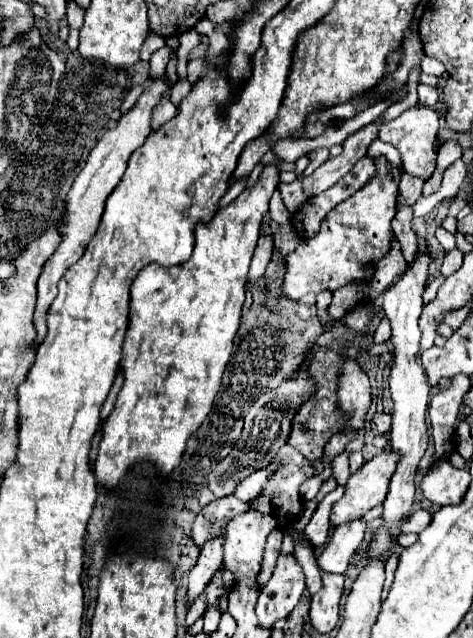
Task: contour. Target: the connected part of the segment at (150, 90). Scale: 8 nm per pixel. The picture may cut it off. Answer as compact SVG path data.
M163 78L161 82L153 84L153 86L147 86L145 92L139 96L139 100L135 102L135 106L123 114L117 122L117 126L113 130L107 130L103 134L103 138L97 142L97 146L91 150L89 158L87 158L87 164L85 168L77 174L69 194L67 194L67 202L65 202L65 230L63 230L63 242L59 244L59 248L55 250L55 254L49 258L49 262L43 266L43 272L39 276L39 284L37 284L37 290L39 290L39 298L37 298L37 310L35 310L35 326L37 326L37 344L43 342L45 338L45 332L47 332L47 324L45 324L45 314L51 306L51 302L55 300L57 296L57 282L61 280L61 276L65 274L65 270L75 264L89 240L95 236L97 232L97 226L99 226L99 220L101 220L101 214L103 214L103 208L105 208L105 200L107 196L113 192L113 188L119 184L125 168L127 168L127 160L129 156L145 142L145 138L149 136L151 132L151 110L153 106L159 102L159 98L167 92L167 78Z

